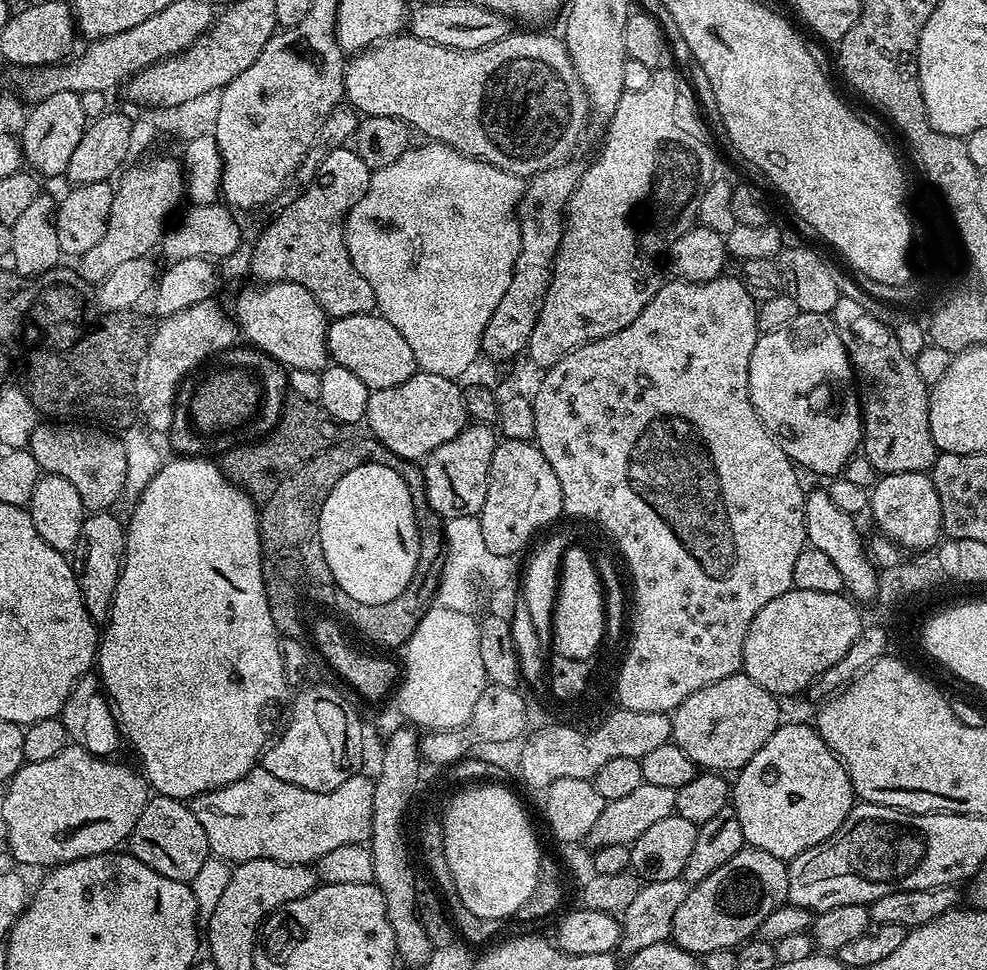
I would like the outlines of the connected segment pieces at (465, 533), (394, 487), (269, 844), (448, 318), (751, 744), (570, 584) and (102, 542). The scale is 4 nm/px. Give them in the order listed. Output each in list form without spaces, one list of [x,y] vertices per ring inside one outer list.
[[[462,515],[445,523],[445,556],[443,569],[440,572],[439,586],[434,597],[435,603],[444,609],[457,610],[470,614],[475,611],[478,600],[478,588],[484,582],[498,590],[510,588],[519,579],[522,568],[512,564],[510,555],[494,554],[482,537],[482,526],[479,517]]]
[[[364,464],[341,478],[325,498],[321,506],[320,530],[322,549],[329,562],[333,578],[338,586],[346,590],[354,602],[382,604],[398,598],[398,594],[412,581],[420,557],[418,530],[414,518],[414,506],[410,490],[400,475],[385,464]]]
[[[257,766],[238,778],[238,782],[230,782],[225,788],[215,788],[192,797],[190,807],[202,825],[202,830],[206,830],[209,853],[217,860],[238,865],[266,858],[283,864],[311,865],[338,846],[363,844],[371,837],[376,786],[371,775],[364,775],[351,776],[346,782],[342,782],[342,786],[329,792],[311,792],[290,782],[282,782],[282,778],[274,778],[274,774]]]
[[[424,142],[421,148],[409,147],[408,151],[402,154],[402,158],[398,158],[398,162],[390,162],[390,166],[375,169],[366,194],[352,207],[350,214],[344,219],[344,241],[346,250],[350,254],[350,262],[354,262],[354,270],[358,270],[358,274],[362,274],[366,282],[370,282],[379,315],[386,317],[390,326],[394,326],[394,330],[398,330],[398,334],[406,338],[410,350],[414,350],[416,367],[419,371],[460,378],[463,372],[471,370],[476,355],[481,355],[483,331],[486,330],[491,314],[497,309],[498,302],[506,294],[520,252],[517,208],[520,207],[521,198],[524,197],[524,186],[525,181],[521,177],[510,174],[493,164],[487,164],[485,160],[476,160],[472,156],[462,154],[449,144]]]
[[[743,670],[730,674],[730,678],[722,678],[713,684],[707,684],[702,690],[690,694],[686,702],[682,702],[672,717],[671,743],[679,746],[690,759],[701,769],[721,774],[732,774],[746,766],[766,742],[770,742],[770,734],[779,730],[782,717],[780,717],[781,701],[773,696],[770,690],[758,686],[754,678],[750,678]]]
[[[564,552],[560,563],[559,588],[556,607],[552,616],[552,643],[555,654],[568,658],[591,661],[592,655],[605,643],[600,635],[600,588],[596,587],[596,576],[592,576],[592,564],[584,552]]]
[[[111,511],[93,512],[85,515],[82,534],[78,538],[76,548],[84,548],[84,557],[78,560],[78,579],[80,593],[86,610],[93,620],[104,622],[108,619],[108,611],[112,609],[114,590],[118,586],[120,572],[124,568],[125,525]]]

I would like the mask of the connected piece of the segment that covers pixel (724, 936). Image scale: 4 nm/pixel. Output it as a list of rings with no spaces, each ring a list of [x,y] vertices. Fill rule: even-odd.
[[[745,846],[738,854],[734,854],[734,858],[730,858],[730,862],[726,862],[726,866],[718,866],[710,878],[689,887],[686,902],[682,902],[682,906],[678,906],[678,914],[674,914],[671,939],[682,950],[697,954],[723,948],[735,949],[753,939],[761,922],[787,899],[788,864],[774,858],[774,854],[766,854],[766,850]]]

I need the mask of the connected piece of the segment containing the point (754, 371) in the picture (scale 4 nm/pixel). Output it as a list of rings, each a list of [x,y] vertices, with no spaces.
[[[801,312],[794,318],[794,322],[786,322],[786,326],[778,330],[757,336],[748,369],[748,397],[752,399],[754,410],[766,430],[780,441],[782,450],[793,464],[801,469],[809,468],[827,478],[843,473],[844,467],[861,447],[862,425],[852,360],[848,357],[848,347],[842,342],[831,315]]]

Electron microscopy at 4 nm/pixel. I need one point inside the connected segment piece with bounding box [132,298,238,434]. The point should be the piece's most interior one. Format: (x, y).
(181, 342)

